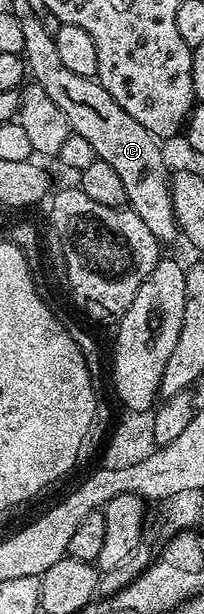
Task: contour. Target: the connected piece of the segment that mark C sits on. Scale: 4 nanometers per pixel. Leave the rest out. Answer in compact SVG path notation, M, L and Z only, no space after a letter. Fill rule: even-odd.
M23 21L23 57L28 77L51 96L69 121L70 131L83 136L94 148L96 157L115 168L119 180L123 180L128 209L134 210L139 220L147 224L151 236L155 236L158 242L168 244L178 241L179 231L169 191L171 170L165 167L165 154L161 151L162 143L158 138L143 128L139 120L127 116L127 112L115 104L100 82L78 76L63 65L50 27L41 22Z

